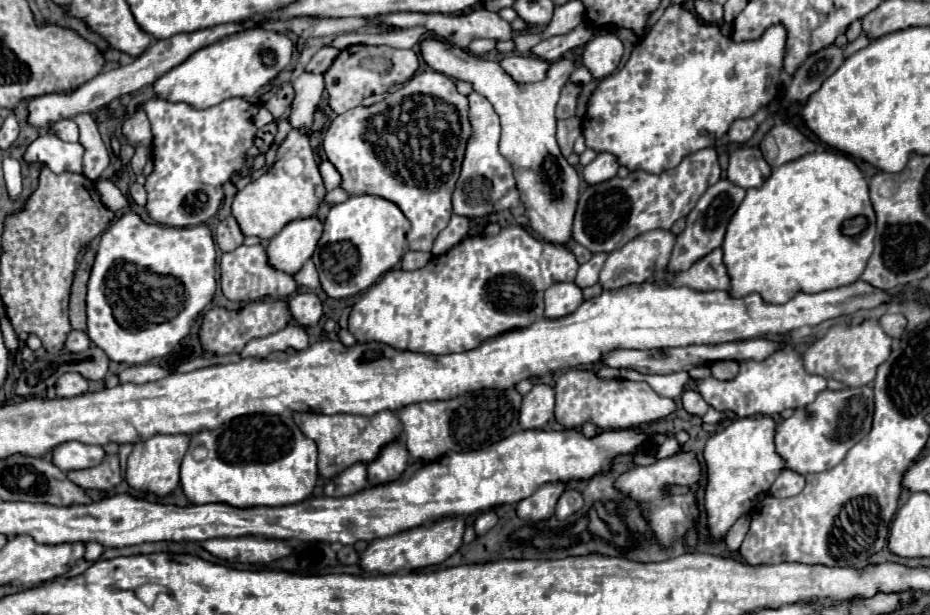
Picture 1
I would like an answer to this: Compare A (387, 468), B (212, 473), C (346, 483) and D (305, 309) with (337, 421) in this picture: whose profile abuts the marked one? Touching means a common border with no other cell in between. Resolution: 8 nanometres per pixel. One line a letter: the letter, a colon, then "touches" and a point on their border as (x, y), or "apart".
A: touches (382, 448)
B: touches (311, 439)
C: touches (347, 468)
D: apart

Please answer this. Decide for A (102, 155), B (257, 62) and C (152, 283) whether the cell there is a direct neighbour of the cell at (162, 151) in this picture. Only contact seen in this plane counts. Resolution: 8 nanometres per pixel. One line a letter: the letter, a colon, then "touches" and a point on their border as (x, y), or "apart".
A: apart
B: touches (207, 106)
C: touches (179, 226)

